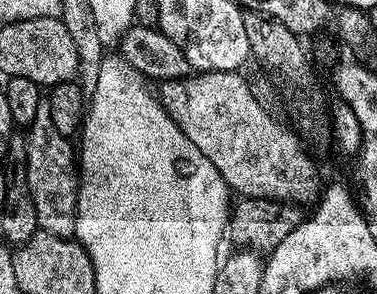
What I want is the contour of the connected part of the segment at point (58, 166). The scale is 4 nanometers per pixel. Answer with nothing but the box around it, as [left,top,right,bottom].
[23,100,79,238]

